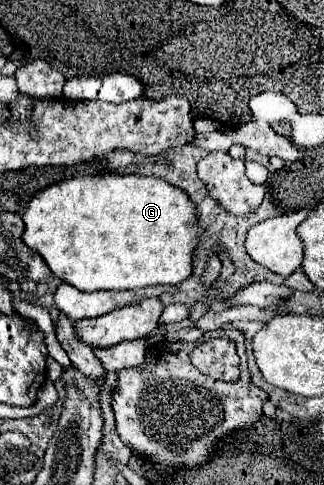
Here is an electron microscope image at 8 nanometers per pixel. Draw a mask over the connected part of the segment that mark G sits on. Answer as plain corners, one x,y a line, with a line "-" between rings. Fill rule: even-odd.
140,174
76,176
40,190
24,208
24,242
42,256
50,272
80,290
134,290
154,284
180,284
192,274
192,252
200,226
188,194
162,178

